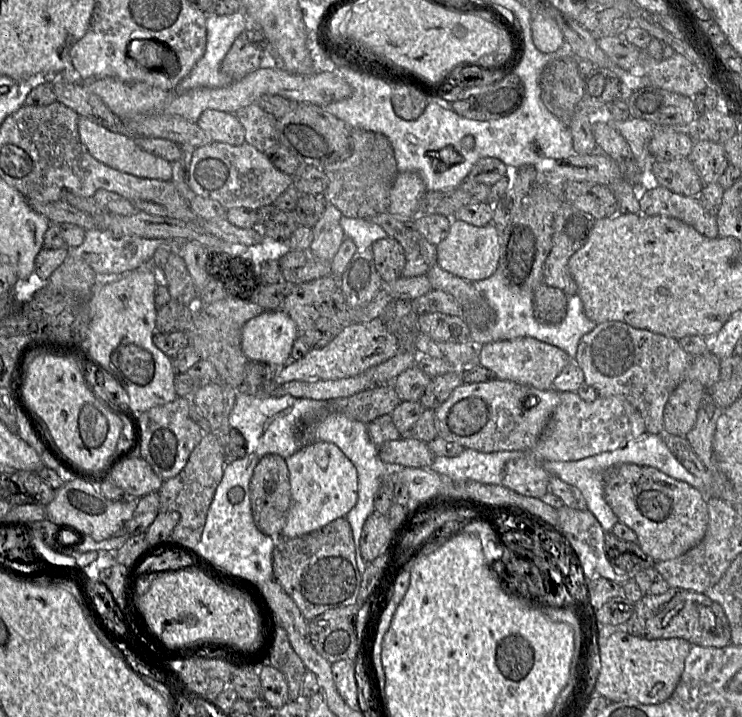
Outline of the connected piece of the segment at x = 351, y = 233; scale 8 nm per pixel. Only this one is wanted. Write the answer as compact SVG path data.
M342 215L340 225L345 237L354 242L357 252L371 249L375 241L388 237L379 225L369 219L349 218Z

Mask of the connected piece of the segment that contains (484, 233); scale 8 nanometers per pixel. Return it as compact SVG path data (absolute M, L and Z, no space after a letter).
M452 219L448 236L436 246L436 249L437 264L446 272L469 282L484 280L496 271L499 264L499 232L493 223L476 227Z

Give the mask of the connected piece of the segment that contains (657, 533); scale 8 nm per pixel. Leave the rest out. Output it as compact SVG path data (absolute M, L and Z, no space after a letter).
M626 463L611 468L607 472L604 497L618 521L636 533L640 548L655 561L684 554L706 534L709 512L704 494L654 467Z

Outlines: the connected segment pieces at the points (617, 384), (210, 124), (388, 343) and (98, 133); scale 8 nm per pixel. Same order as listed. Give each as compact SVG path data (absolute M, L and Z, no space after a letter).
M608 321L597 324L579 341L574 362L584 373L584 383L593 387L598 396L617 396L627 400L642 416L646 433L663 433L665 405L674 389L686 378L693 357L683 350L677 339L654 333L646 329L634 328L624 322Z
M208 109L201 113L196 123L212 142L234 146L245 142L244 128L234 113Z
M378 317L369 322L347 324L342 331L327 345L318 349L309 349L307 354L298 360L290 360L278 370L275 383L286 383L300 380L337 380L356 376L367 369L374 367L399 353L399 344L396 337L387 329Z
M79 116L77 124L82 144L101 163L141 178L171 180L172 163L142 149L136 144L135 137L111 132L84 116Z

